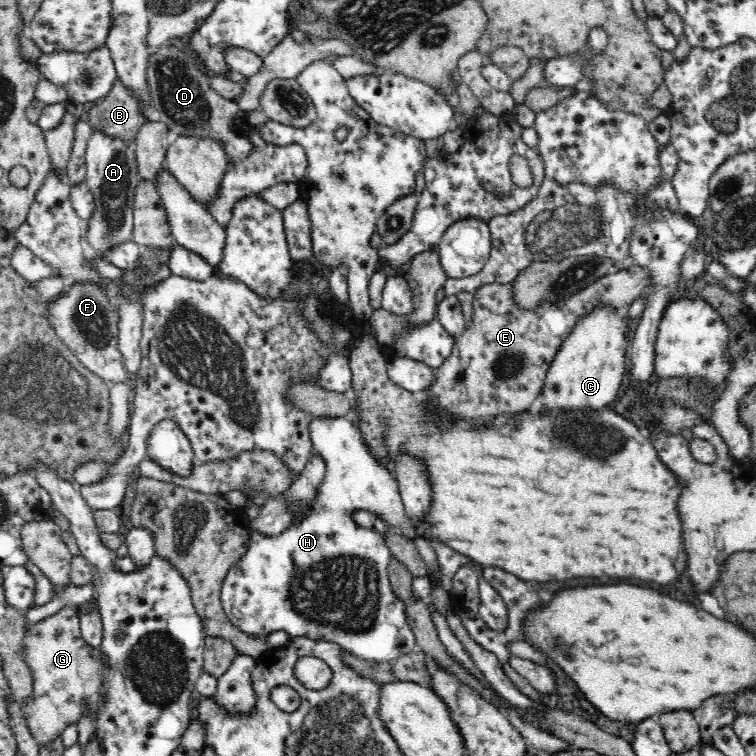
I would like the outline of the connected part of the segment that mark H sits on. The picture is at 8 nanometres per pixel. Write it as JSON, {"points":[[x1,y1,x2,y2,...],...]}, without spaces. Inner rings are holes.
{"points":[[314,417,309,428,326,468,322,482,316,486,316,496,306,506,286,500,286,509,294,520,282,534,259,541,252,533,248,550,232,565,224,579,221,603,227,617,242,632,252,636,265,639,274,630,285,630,292,637,336,643,348,653,367,661,391,662,418,648,415,634,390,585,387,568,393,554,385,537,375,530,358,526,353,514,356,511,374,513,411,541,419,536,416,526,405,514,394,472,372,456,358,426,346,417]]}

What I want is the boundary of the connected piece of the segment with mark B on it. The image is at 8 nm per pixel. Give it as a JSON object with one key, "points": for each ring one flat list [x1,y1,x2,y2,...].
{"points":[[118,80,108,96,90,106,87,123,92,127,92,132,100,131,108,137,133,145,146,119,140,111,138,99]]}

